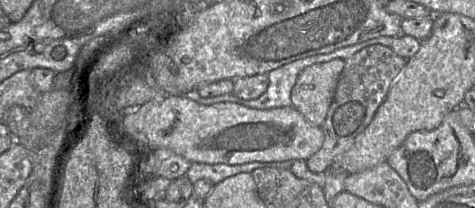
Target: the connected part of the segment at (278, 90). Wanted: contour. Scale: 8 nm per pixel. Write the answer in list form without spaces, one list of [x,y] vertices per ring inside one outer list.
[[[390,36],[369,39],[355,45],[337,49],[330,53],[312,55],[282,65],[267,73],[269,78],[268,88],[260,97],[256,99],[244,100],[235,96],[233,93],[209,98],[201,98],[196,96],[196,99],[202,105],[232,102],[261,110],[292,106],[291,91],[296,83],[299,73],[304,68],[316,63],[328,62],[333,59],[346,60],[361,49],[371,45],[381,44],[391,47],[394,39],[394,37]]]

